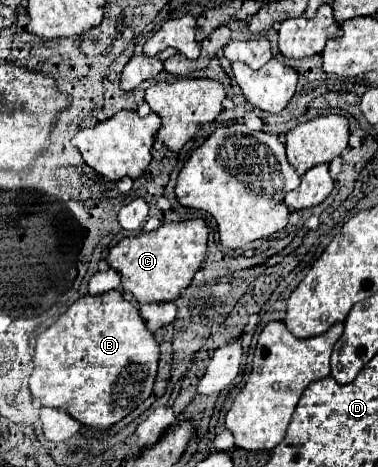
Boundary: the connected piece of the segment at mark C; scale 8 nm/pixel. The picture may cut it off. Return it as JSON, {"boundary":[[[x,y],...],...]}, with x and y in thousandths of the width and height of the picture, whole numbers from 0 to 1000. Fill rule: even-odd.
{"boundary":[[[503,469],[476,478],[434,478],[397,499],[323,512],[286,542],[286,567],[323,589],[323,619],[344,627],[365,649],[460,645],[487,615],[513,597],[513,585],[545,555],[550,486],[534,469]]]}

